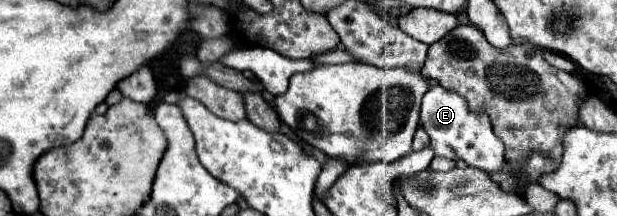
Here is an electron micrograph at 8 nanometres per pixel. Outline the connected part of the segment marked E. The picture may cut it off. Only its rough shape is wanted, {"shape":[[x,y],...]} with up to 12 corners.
{"shape":[[432,85],[420,125],[438,157],[500,171],[504,143],[486,111]]}

